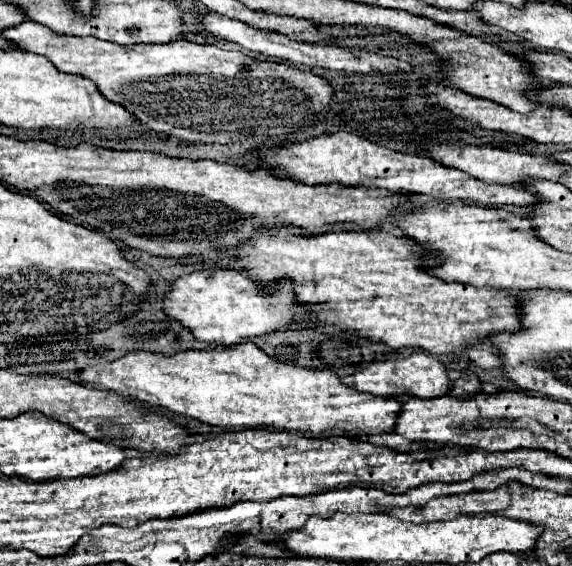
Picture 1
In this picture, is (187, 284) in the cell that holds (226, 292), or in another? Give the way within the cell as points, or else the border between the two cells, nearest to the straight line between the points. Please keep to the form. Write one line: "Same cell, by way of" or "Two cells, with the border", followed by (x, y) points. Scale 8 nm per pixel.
Same cell, by way of (198, 297)

